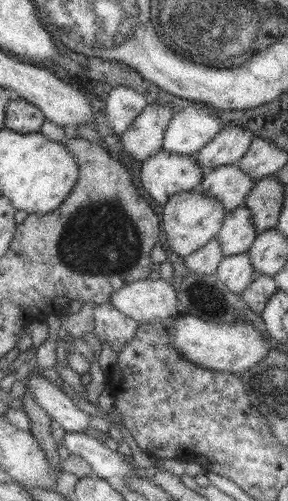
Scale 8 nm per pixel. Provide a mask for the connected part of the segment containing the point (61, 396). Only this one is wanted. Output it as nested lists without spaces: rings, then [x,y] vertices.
[[[44,376],[25,378],[28,390],[36,403],[50,415],[53,422],[58,421],[66,432],[84,432],[90,429],[90,414],[82,411],[62,388]]]

